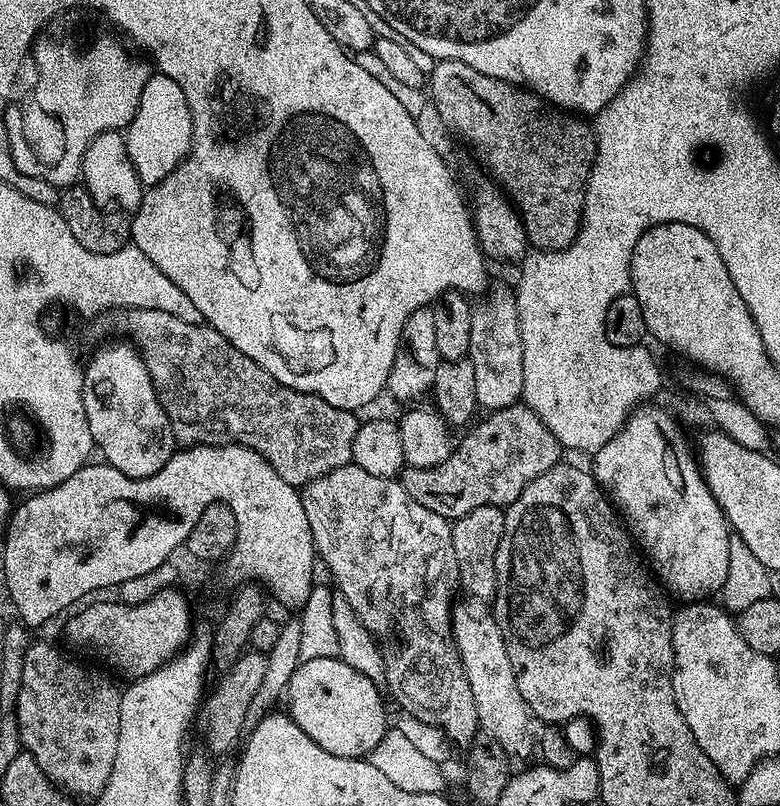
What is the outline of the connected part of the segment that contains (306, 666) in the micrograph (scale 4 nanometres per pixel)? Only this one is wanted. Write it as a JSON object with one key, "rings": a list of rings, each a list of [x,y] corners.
{"rings":[[[314,658],[301,662],[294,670],[290,685],[292,694],[292,709],[290,715],[296,725],[322,750],[328,754],[334,754],[338,758],[347,760],[358,760],[371,757],[373,750],[382,742],[382,738],[390,731],[388,724],[388,712],[384,709],[385,697],[379,683],[371,681],[370,678],[346,665],[342,659]]]}

